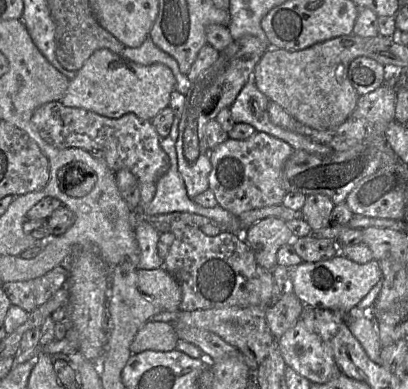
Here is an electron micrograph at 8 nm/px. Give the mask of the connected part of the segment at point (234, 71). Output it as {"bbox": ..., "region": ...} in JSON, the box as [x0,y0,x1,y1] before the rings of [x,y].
{"bbox":[175,35,269,200],"region":[[[245,35],[234,40],[228,47],[220,51],[216,62],[192,82],[186,93],[185,109],[179,122],[175,149],[178,172],[191,200],[209,189],[209,174],[212,166],[211,149],[205,138],[207,123],[215,120],[223,108],[230,108],[243,87],[251,79],[255,66],[265,51],[269,49],[269,45],[252,35]]]}

